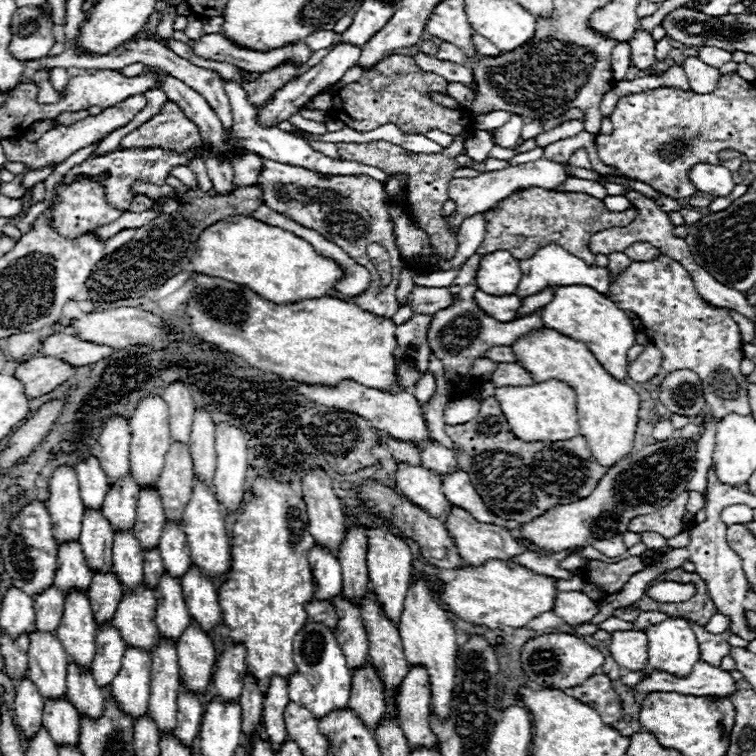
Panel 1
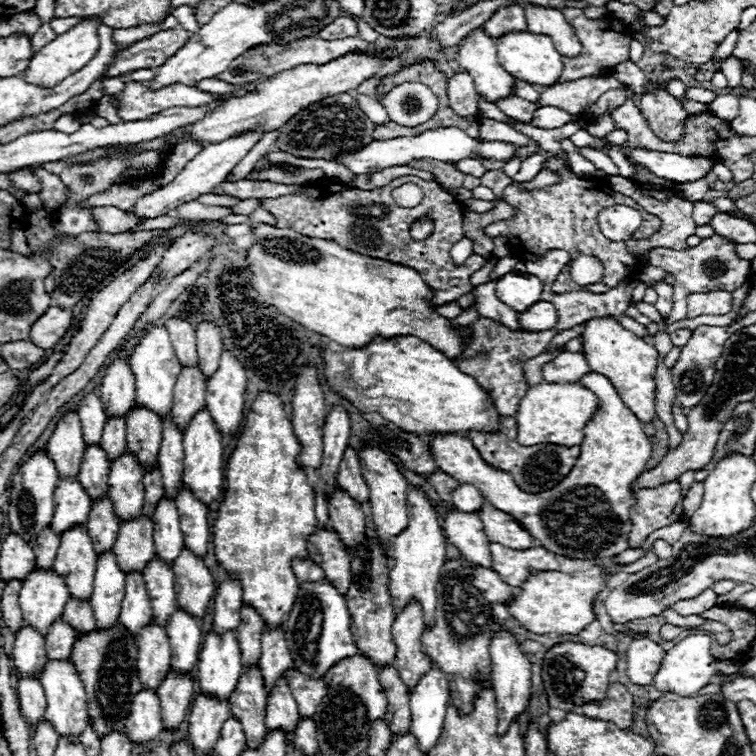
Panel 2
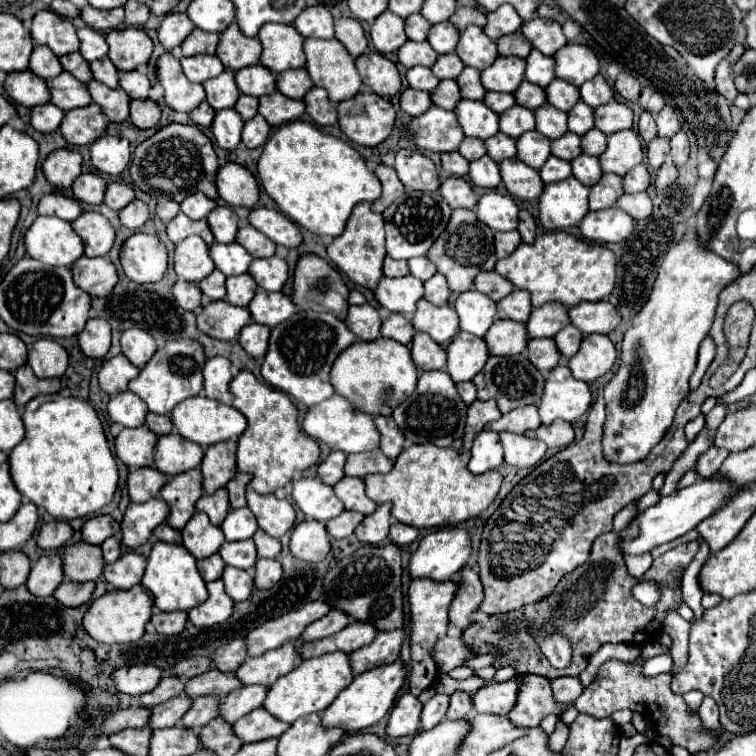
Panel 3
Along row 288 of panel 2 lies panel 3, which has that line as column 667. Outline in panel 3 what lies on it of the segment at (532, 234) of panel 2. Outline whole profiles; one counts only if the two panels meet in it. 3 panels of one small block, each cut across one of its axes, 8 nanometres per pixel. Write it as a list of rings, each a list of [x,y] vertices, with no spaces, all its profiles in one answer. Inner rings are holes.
[[[610,532],[604,536],[598,536],[594,540],[590,558],[574,568],[568,576],[564,576],[558,586],[554,588],[552,594],[546,598],[526,604],[514,612],[504,612],[504,614],[492,614],[486,618],[476,620],[472,626],[466,626],[462,630],[462,642],[476,654],[496,654],[492,666],[504,668],[504,666],[514,666],[516,672],[532,672],[532,674],[542,674],[546,678],[558,678],[558,676],[578,676],[586,664],[588,656],[594,654],[602,644],[606,642],[622,642],[622,644],[634,644],[642,646],[646,642],[658,640],[662,632],[662,622],[664,622],[664,612],[668,608],[678,608],[682,604],[682,592],[674,586],[668,586],[668,572],[672,568],[686,568],[690,560],[698,552],[698,542],[688,542],[680,544],[674,550],[666,552],[658,560],[654,560],[652,570],[644,578],[632,578],[626,570],[624,558],[620,556],[616,544],[620,536]],[[638,582],[656,582],[660,590],[660,600],[654,606],[644,606],[634,596],[630,594],[632,586]],[[536,634],[548,636],[548,634],[562,634],[570,646],[572,646],[572,662],[564,670],[552,668],[548,660],[542,656],[540,646],[536,642]]]

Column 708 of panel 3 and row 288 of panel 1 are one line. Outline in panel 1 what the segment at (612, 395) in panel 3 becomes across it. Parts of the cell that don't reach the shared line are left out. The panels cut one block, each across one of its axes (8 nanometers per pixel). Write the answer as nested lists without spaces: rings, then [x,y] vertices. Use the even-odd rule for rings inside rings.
[[[230,216],[208,226],[196,242],[190,264],[194,272],[244,284],[276,304],[326,296],[342,276],[342,270],[332,260],[316,254],[306,240],[250,216]]]

